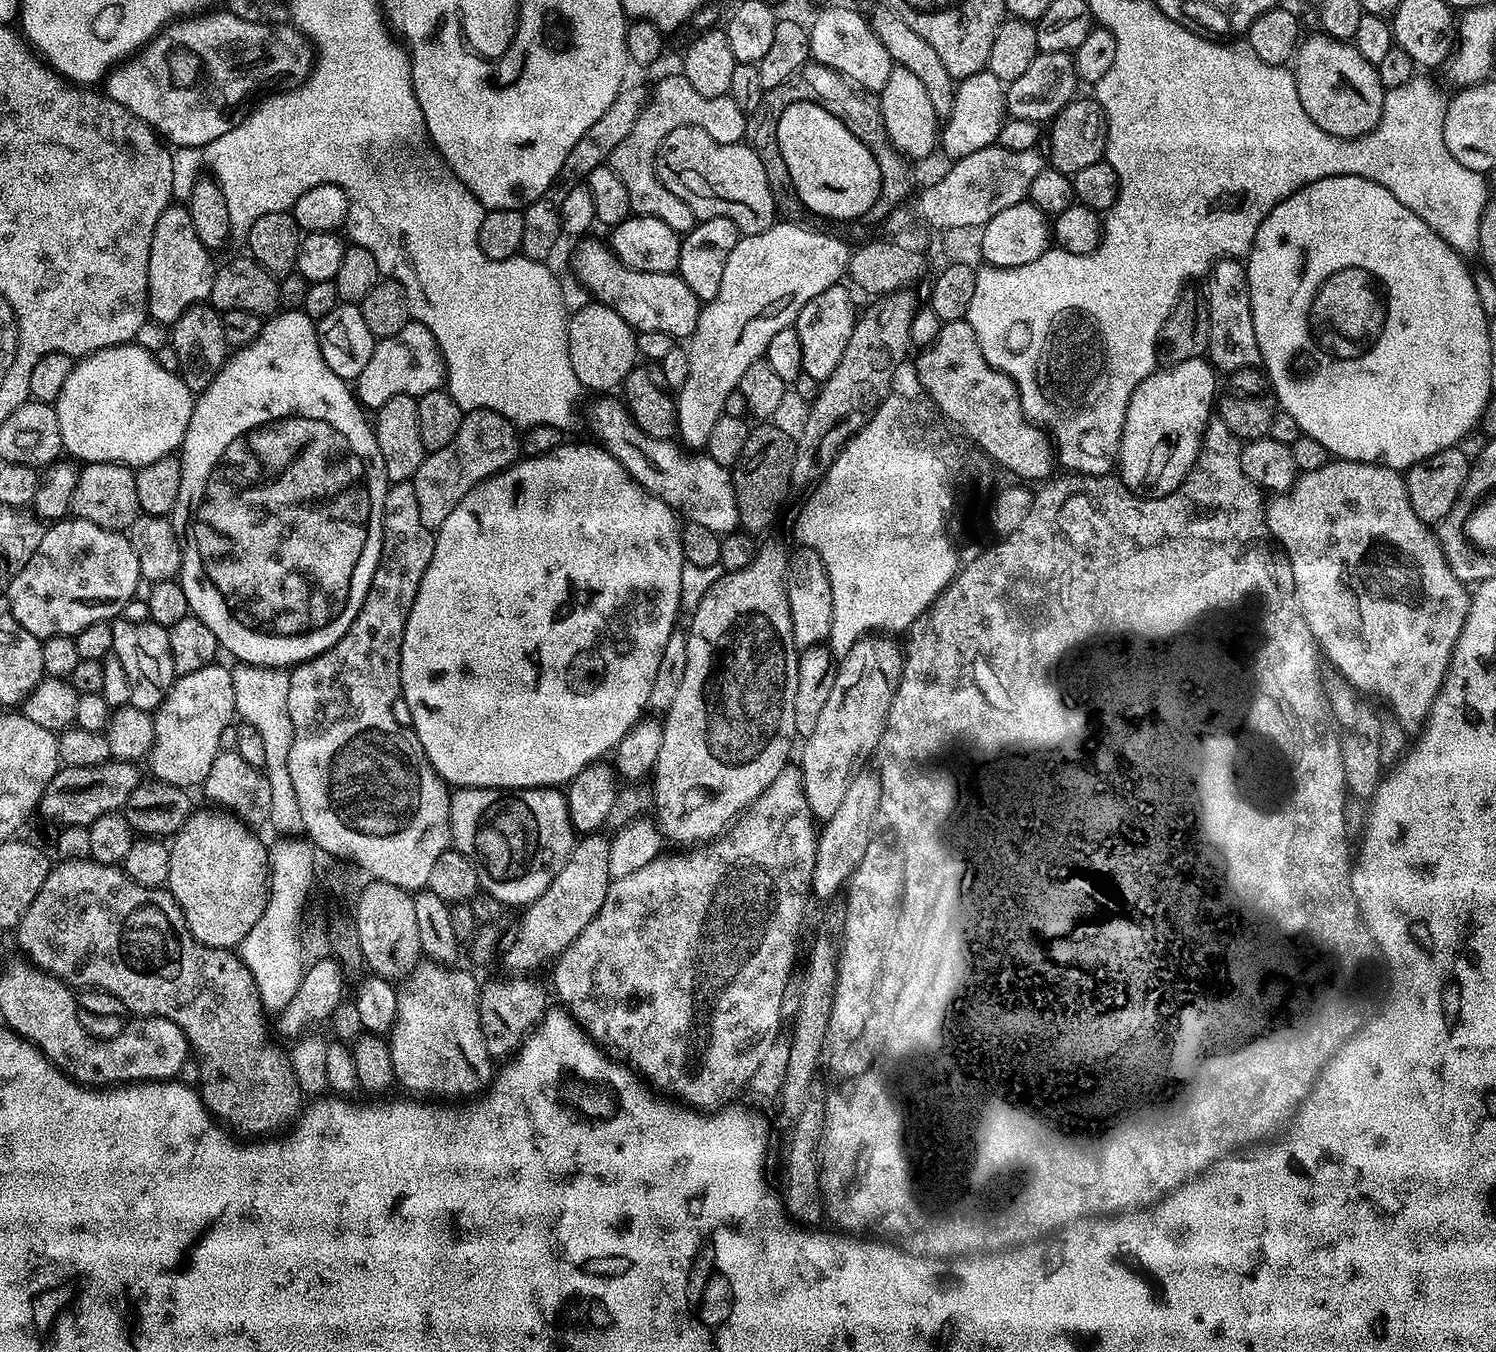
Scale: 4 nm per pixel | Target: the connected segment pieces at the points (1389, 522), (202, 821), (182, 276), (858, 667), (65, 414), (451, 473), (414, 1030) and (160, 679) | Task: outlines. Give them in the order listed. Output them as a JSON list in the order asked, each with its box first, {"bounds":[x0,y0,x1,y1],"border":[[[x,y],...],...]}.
[{"bounds":[1266,458,1472,730],"border":[[[1332,458],[1326,466],[1322,466],[1322,470],[1299,473],[1288,491],[1271,497],[1266,511],[1271,539],[1284,547],[1284,552],[1288,555],[1288,564],[1292,567],[1292,584],[1296,587],[1296,592],[1294,591],[1296,607],[1300,609],[1306,626],[1310,626],[1310,634],[1326,657],[1327,663],[1329,660],[1357,688],[1353,688],[1357,693],[1369,692],[1370,695],[1385,700],[1389,710],[1396,715],[1393,717],[1405,729],[1412,730],[1415,724],[1423,725],[1431,713],[1432,704],[1435,703],[1440,688],[1444,685],[1448,668],[1452,665],[1452,652],[1455,651],[1456,643],[1466,626],[1472,598],[1469,589],[1448,565],[1448,559],[1444,557],[1444,550],[1435,531],[1415,514],[1414,506],[1408,497],[1405,477],[1397,469],[1388,468],[1384,464]]]},{"bounds":[167,810,268,949],"border":[[[223,810],[193,811],[171,837],[167,891],[178,902],[190,934],[211,948],[235,949],[261,917],[268,898],[268,848],[243,821]]]},{"bounds":[148,203,217,326],"border":[[[173,203],[158,218],[154,238],[150,238],[150,266],[148,267],[148,314],[154,321],[171,326],[190,306],[205,303],[214,286],[217,265],[212,265],[213,253],[198,238],[194,218],[190,218],[183,203]]]},{"bounds":[798,634,904,822],"border":[[[872,634],[860,640],[850,649],[838,664],[834,687],[830,690],[830,699],[822,709],[818,722],[814,725],[814,734],[810,734],[803,741],[804,749],[800,752],[798,767],[802,774],[802,786],[806,794],[806,802],[813,817],[823,822],[838,810],[842,798],[846,795],[846,786],[850,786],[857,774],[865,771],[864,764],[873,759],[876,748],[888,722],[888,707],[892,701],[892,695],[896,692],[896,686],[900,682],[900,671],[904,668],[904,657],[901,649],[896,648],[892,638],[885,638],[880,634]]]},{"bounds":[54,342,194,470],"border":[[[133,342],[89,352],[87,356],[77,359],[54,407],[58,414],[58,430],[62,430],[64,452],[73,461],[124,464],[135,470],[150,462],[158,462],[158,458],[173,455],[179,449],[186,426],[190,426],[193,403],[194,394],[186,382],[182,382],[180,375],[166,370],[166,366],[158,363],[155,355],[147,352],[140,342]]]},{"bounds":[411,410,522,530],"border":[[[474,410],[464,413],[462,426],[458,426],[458,434],[442,450],[434,450],[425,455],[422,466],[418,466],[411,482],[414,486],[414,494],[418,498],[418,515],[422,517],[422,526],[438,530],[442,522],[446,522],[448,515],[454,511],[454,506],[474,490],[483,480],[489,480],[494,474],[506,470],[515,464],[522,452],[522,436],[516,425],[511,424],[502,414],[494,414],[490,410]]]},{"bounds":[386,962,494,1100],"border":[[[421,962],[404,977],[396,994],[396,1021],[391,1032],[387,1033],[386,1039],[390,1050],[390,1062],[394,1062],[396,1084],[408,1091],[405,1093],[415,1094],[420,1098],[441,1096],[444,1100],[464,1100],[467,1096],[479,1097],[491,1085],[494,1079],[494,1061],[486,1050],[486,1038],[482,1038],[481,991],[481,985],[476,985],[475,978],[470,973],[463,972],[460,966]]]},{"bounds":[111,618,176,713],"border":[[[116,618],[111,621],[114,630],[112,655],[122,662],[130,678],[130,705],[143,712],[155,713],[166,698],[168,689],[176,681],[174,658],[170,658],[170,638],[168,629],[153,624],[147,618],[141,620],[124,620]]]}]

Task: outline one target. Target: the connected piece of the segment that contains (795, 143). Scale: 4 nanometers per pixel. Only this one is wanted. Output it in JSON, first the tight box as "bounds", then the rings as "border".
{"bounds":[778,102,880,222],"border":[[[795,102],[779,119],[778,147],[790,170],[798,197],[809,213],[825,216],[828,222],[851,222],[867,217],[880,194],[878,163],[874,155],[822,106],[814,102]]]}

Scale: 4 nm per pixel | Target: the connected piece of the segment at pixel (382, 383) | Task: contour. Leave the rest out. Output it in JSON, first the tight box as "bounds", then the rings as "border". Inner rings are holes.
{"bounds":[354,322,445,410],"border":[[[409,322],[398,330],[398,334],[390,334],[390,338],[385,340],[377,339],[370,362],[366,362],[366,366],[362,366],[362,374],[356,376],[354,391],[365,409],[375,410],[403,392],[417,398],[427,392],[435,392],[445,380],[444,355],[438,350],[434,334],[430,334],[426,326]]]}

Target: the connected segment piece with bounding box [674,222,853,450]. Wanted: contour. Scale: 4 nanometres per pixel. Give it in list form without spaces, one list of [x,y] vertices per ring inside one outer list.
[[[777,222],[762,230],[762,234],[741,235],[734,250],[730,250],[726,270],[722,270],[722,287],[718,290],[718,298],[707,301],[701,307],[698,326],[686,344],[690,358],[690,375],[686,377],[686,386],[678,389],[674,396],[678,440],[685,449],[707,449],[710,434],[718,418],[724,415],[726,398],[739,389],[742,374],[746,374],[748,367],[767,353],[770,338],[774,338],[778,330],[793,327],[810,298],[818,298],[822,290],[835,288],[843,281],[840,279],[845,279],[853,253],[853,249],[848,248],[847,239],[835,236],[828,230],[815,232],[806,227],[803,223]]]

